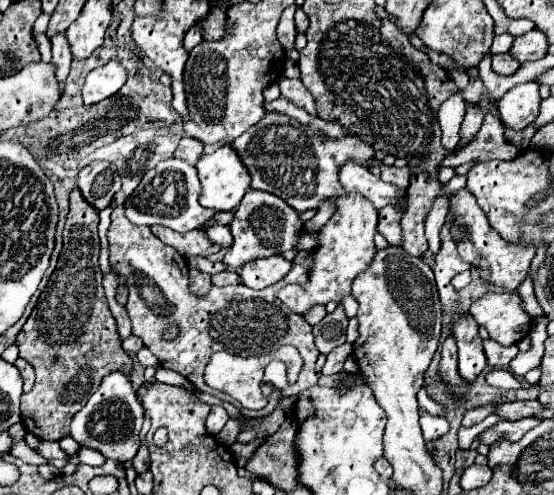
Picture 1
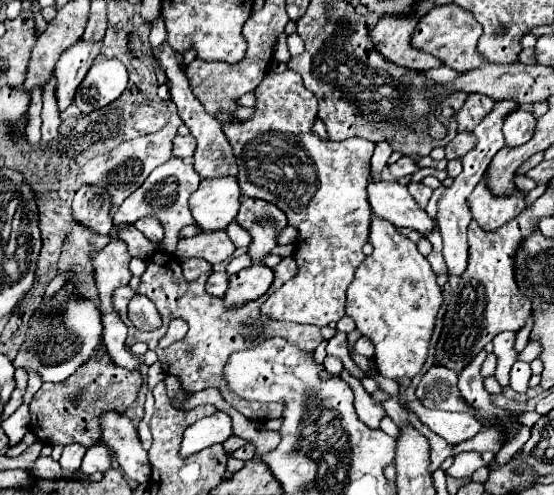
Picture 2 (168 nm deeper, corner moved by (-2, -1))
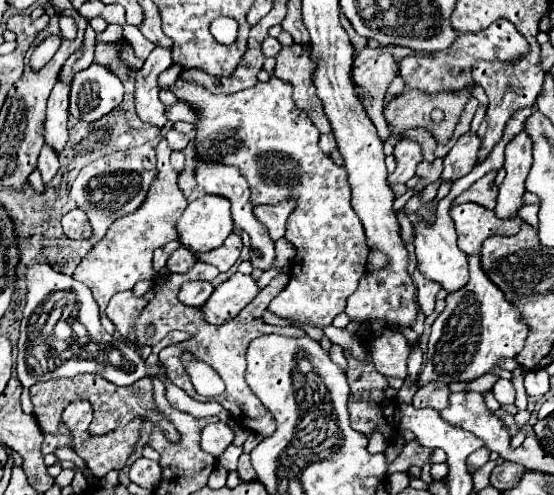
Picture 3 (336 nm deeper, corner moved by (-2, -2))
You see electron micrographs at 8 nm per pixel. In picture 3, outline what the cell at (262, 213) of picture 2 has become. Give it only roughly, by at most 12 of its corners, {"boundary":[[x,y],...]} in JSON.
{"boundary":[[295,200],[255,206],[257,220],[269,228],[271,240],[285,236]]}

